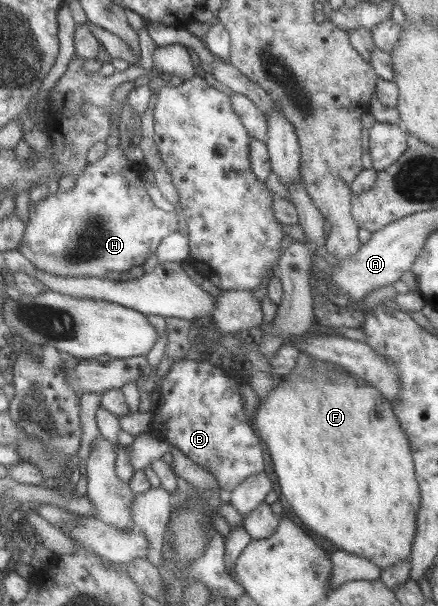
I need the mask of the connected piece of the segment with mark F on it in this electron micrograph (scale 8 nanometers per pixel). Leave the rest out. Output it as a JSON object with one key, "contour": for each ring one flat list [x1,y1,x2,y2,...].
{"contour":[[300,353,292,372,278,378,266,398,258,404,254,417,254,427,258,431,258,438,266,444,268,452,270,452,274,472,278,477,278,485,280,485,280,495,292,507,297,522,305,529,308,527,310,531,326,537,326,540,332,543,336,549,364,557,374,562,382,571,382,569,398,561,409,558,410,555,415,533,415,518,418,513,418,506,420,506,420,495,418,495,420,491,418,491,415,471,412,469,412,455,408,439,406,439,406,435,402,432,396,417,393,415,389,401,382,398,380,393,370,384,364,382,362,378,348,372,340,372,340,370,336,370,336,373,338,373,338,376,334,376,334,378,328,378,326,374,316,374,310,358,306,354]]}

